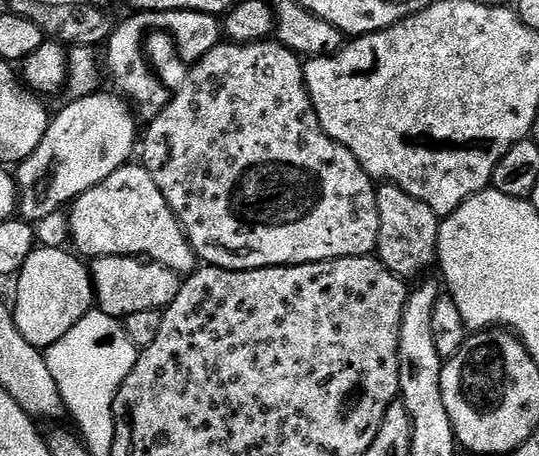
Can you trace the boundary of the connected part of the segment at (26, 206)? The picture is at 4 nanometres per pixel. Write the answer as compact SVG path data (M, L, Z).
M98 92L85 99L63 105L64 107L58 114L52 115L39 148L35 148L35 152L31 152L31 156L27 156L16 167L19 214L24 221L35 224L39 220L43 220L43 216L51 216L56 210L68 207L76 202L78 196L83 192L95 188L100 182L107 180L107 176L111 176L111 172L126 165L132 159L129 158L132 154L134 157L139 146L139 126L137 130L137 122L133 119L134 107L116 93L113 93L114 95L105 93Z

